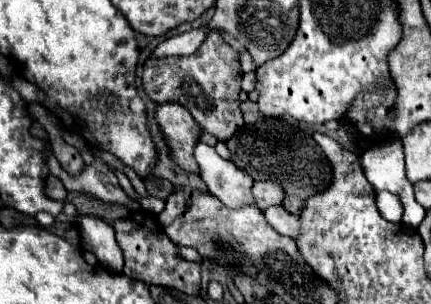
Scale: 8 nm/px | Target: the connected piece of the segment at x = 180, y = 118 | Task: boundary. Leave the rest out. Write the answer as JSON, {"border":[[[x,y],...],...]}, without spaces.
{"border":[[[173,102],[159,104],[155,110],[155,120],[163,132],[171,160],[179,168],[197,174],[199,166],[193,158],[193,148],[197,144],[201,128],[193,120],[193,116],[187,112],[187,108]]]}

